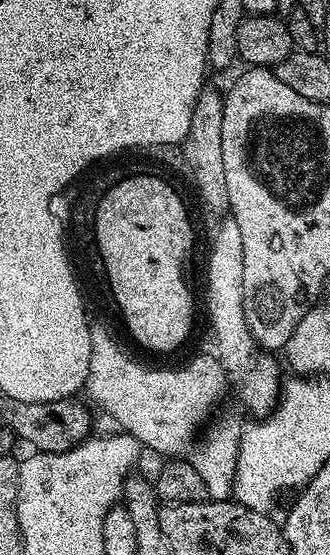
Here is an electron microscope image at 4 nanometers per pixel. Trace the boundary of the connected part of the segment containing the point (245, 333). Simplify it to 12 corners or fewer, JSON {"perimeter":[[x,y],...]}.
{"perimeter":[[217,228],[205,308],[231,392],[254,417],[283,387],[243,314],[243,238]]}

